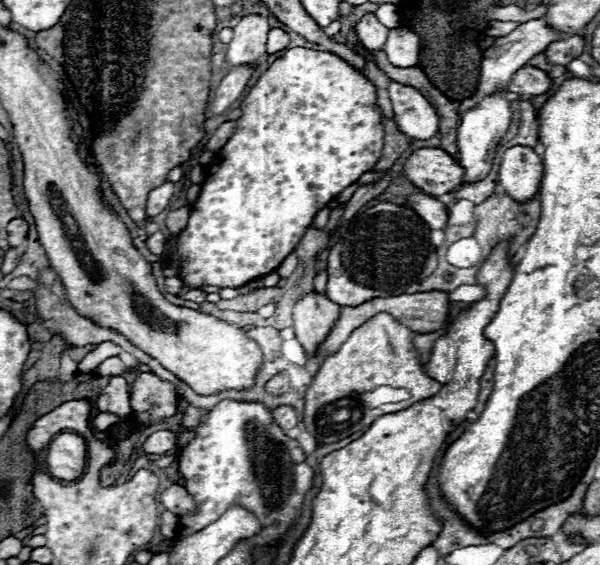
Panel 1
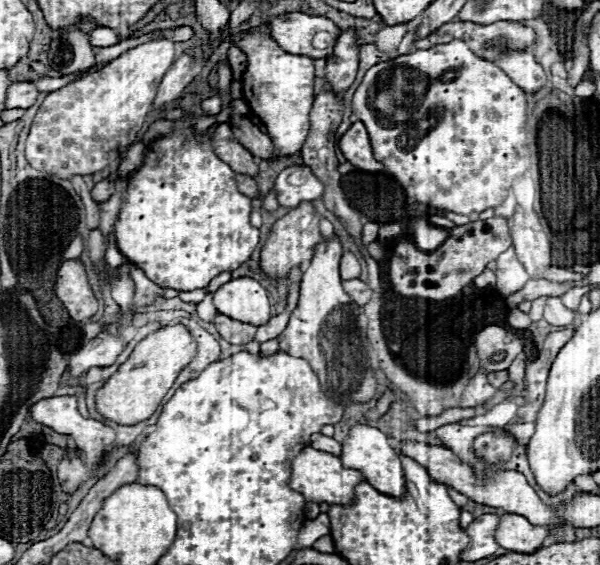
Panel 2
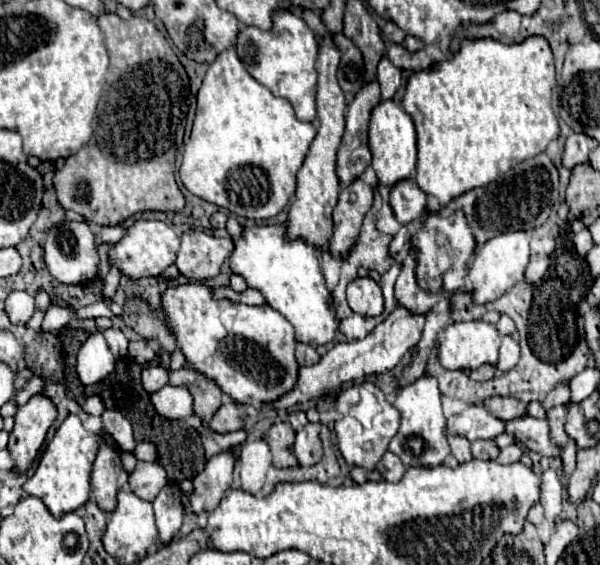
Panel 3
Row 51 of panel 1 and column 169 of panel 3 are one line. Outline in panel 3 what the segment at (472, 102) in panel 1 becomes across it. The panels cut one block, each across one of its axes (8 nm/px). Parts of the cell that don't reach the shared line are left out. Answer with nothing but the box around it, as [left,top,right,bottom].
[152,486,184,546]

